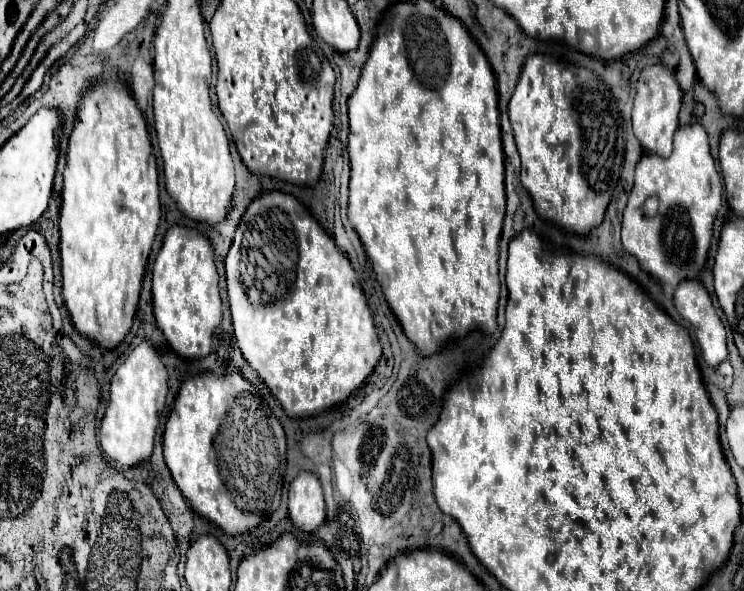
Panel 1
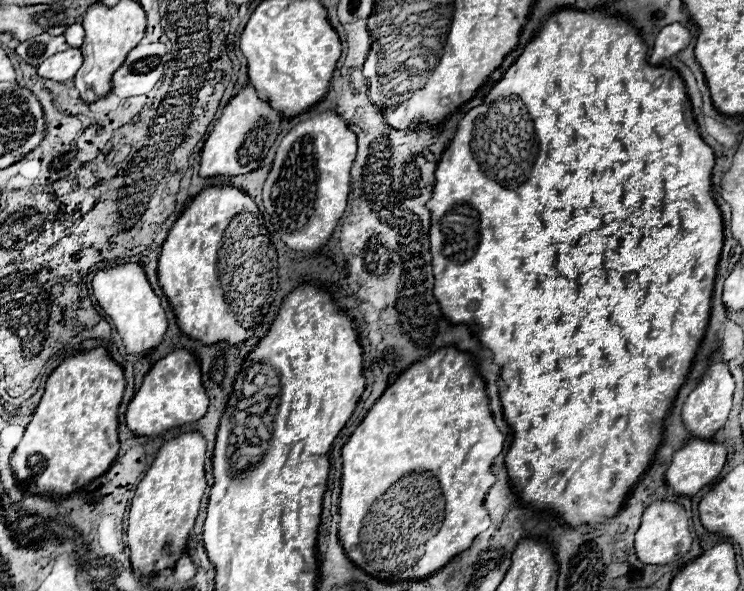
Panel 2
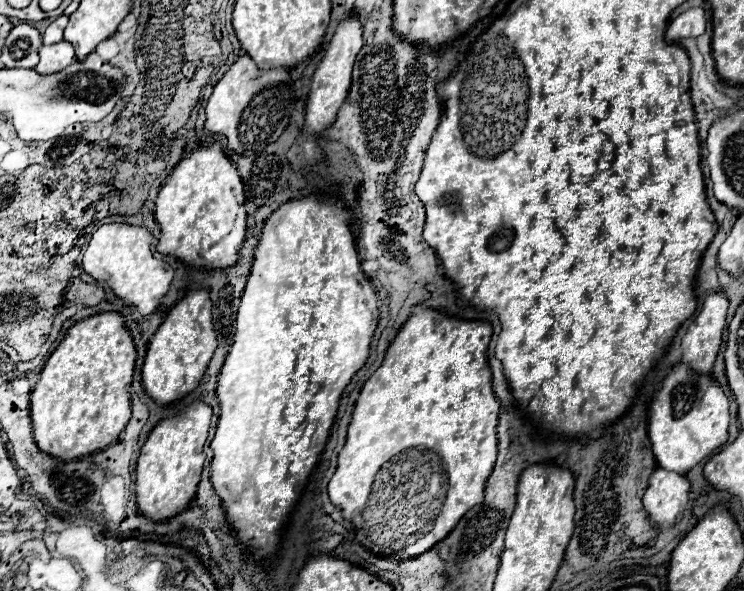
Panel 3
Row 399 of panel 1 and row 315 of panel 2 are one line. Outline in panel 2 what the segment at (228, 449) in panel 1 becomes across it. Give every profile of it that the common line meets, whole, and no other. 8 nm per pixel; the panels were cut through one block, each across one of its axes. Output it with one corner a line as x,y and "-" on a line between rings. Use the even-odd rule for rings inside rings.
234,186
202,188
190,206
178,216
162,244
158,278
184,334
198,338
204,344
216,344
218,340
238,344
254,334
254,328
262,320
260,310
270,306
278,288
276,250
270,248
270,236
266,230
262,230
262,224
264,220
254,200

